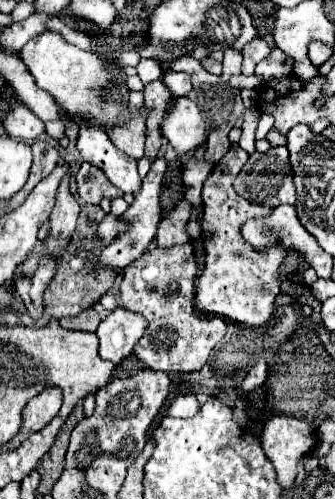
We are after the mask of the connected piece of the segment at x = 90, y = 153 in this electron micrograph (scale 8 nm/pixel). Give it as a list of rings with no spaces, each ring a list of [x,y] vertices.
[[[81,124],[77,136],[77,150],[81,152],[83,160],[103,170],[107,180],[121,192],[139,192],[141,178],[137,172],[137,160],[117,150],[103,130],[99,130],[97,126]]]

